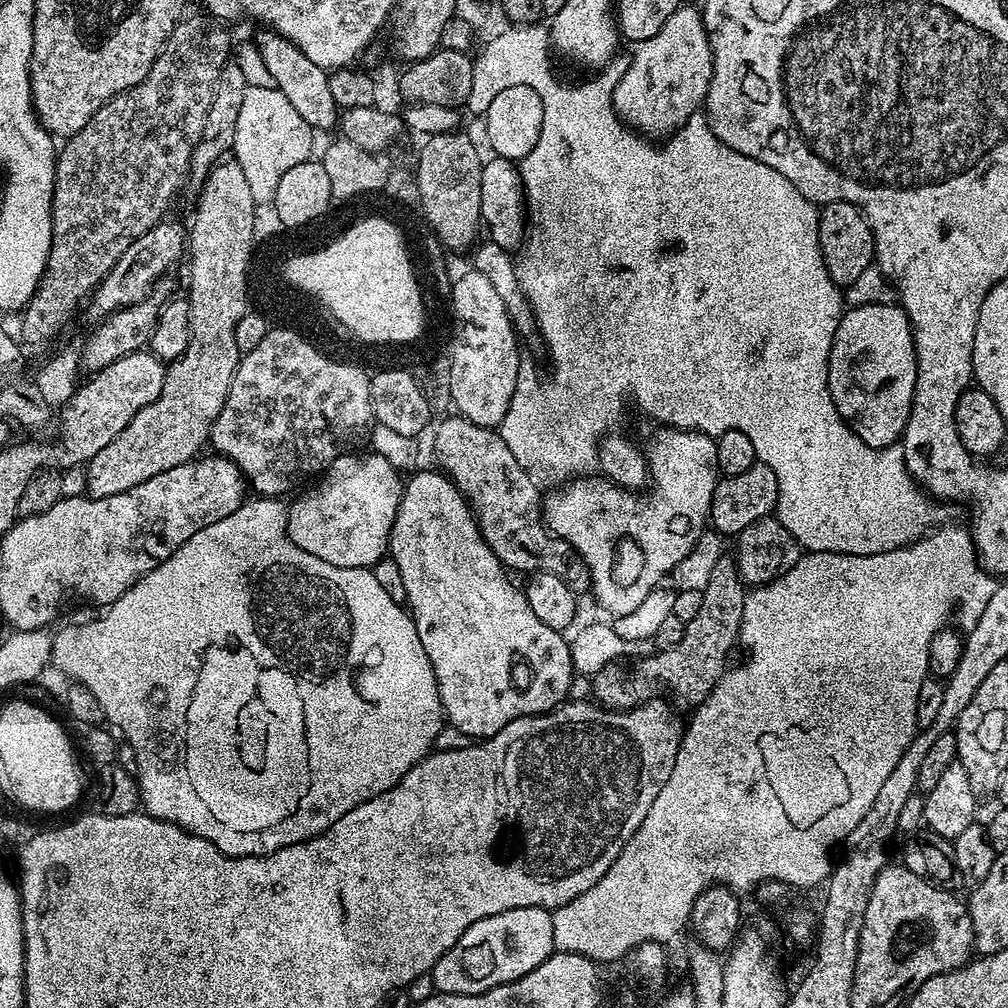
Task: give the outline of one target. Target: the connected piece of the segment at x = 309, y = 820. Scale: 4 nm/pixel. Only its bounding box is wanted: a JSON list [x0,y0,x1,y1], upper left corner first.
[52,498,446,856]

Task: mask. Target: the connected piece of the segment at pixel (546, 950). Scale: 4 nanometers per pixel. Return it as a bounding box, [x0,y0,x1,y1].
[430,906,555,996]

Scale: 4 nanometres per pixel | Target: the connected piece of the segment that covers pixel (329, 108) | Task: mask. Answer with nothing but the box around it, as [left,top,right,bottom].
[255,30,338,130]

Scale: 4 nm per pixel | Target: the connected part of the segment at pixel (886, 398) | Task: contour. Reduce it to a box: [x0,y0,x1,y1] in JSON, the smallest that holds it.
[828,303,916,448]

